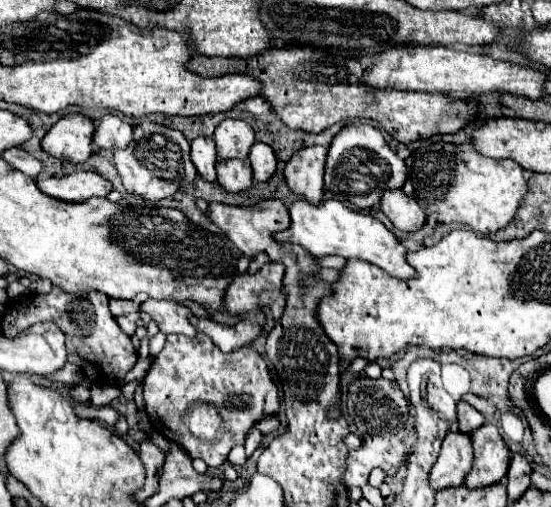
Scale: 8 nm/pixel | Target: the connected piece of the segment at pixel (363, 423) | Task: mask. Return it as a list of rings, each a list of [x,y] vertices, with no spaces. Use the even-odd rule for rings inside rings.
[[[354,378],[348,388],[346,408],[360,432],[362,446],[358,460],[364,462],[346,462],[342,474],[344,486],[350,488],[368,484],[368,476],[374,468],[382,468],[386,476],[394,476],[400,464],[408,458],[408,454],[412,454],[412,444],[416,444],[416,430],[406,430],[408,400],[404,398],[398,384],[384,378]]]

